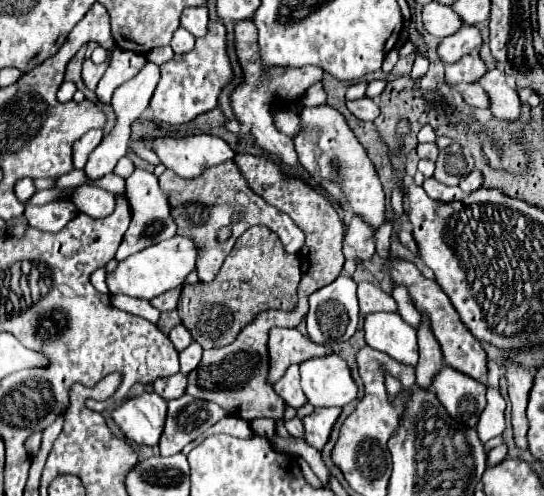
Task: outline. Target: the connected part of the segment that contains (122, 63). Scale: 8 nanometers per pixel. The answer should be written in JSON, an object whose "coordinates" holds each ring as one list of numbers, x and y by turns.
{"coordinates":[[116,51,112,55,110,67,106,69,104,77,100,79,98,87,96,87,96,95,100,99,100,103,110,103,114,91,124,85,126,81,130,81,134,75,140,73,140,69,146,65,146,57,144,55,134,55,130,51]]}

